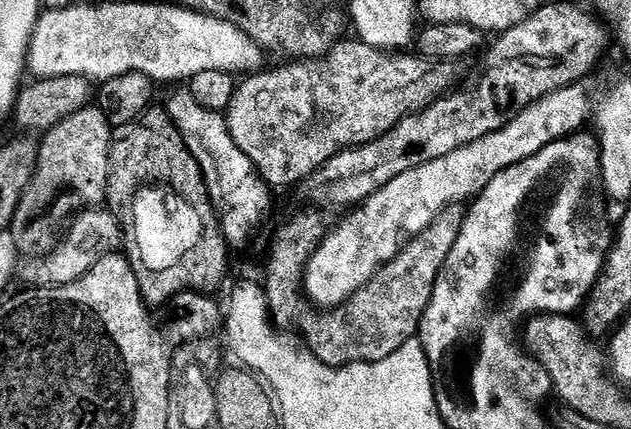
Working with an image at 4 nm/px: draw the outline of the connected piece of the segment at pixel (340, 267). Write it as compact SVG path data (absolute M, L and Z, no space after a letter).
M581 80L560 88L560 90L552 92L535 104L530 105L526 110L515 114L500 129L490 132L484 137L474 140L446 156L442 156L442 158L426 161L416 168L410 168L390 181L384 191L386 195L390 194L396 198L399 207L396 215L401 219L401 223L399 223L393 209L388 207L385 209L384 215L366 217L361 222L352 221L348 225L338 228L334 233L329 232L315 248L315 252L310 259L306 275L308 295L310 293L314 300L326 305L324 307L328 309L345 304L348 298L354 297L360 290L366 288L378 275L380 268L385 267L388 262L394 261L395 255L401 252L403 244L401 227L412 237L429 232L435 224L435 222L433 223L434 217L448 205L458 203L470 196L470 198L478 196L500 173L530 157L537 156L548 145L579 132L585 126L583 124L586 121L586 103L588 101L586 84L585 80Z

